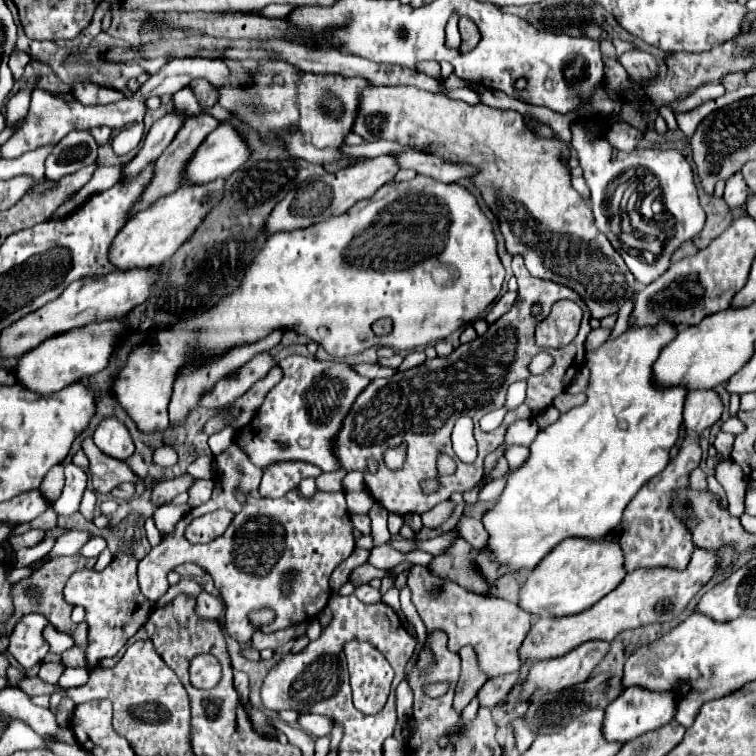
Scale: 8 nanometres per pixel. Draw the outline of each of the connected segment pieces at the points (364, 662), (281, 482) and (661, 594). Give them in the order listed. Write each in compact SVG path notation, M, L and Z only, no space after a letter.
M348 641L344 653L354 691L354 707L362 713L382 711L394 679L390 663L370 643Z
M284 461L268 465L260 483L260 495L274 499L284 497L304 477L316 477L316 465L306 465L302 461Z
M696 547L690 557L690 563L682 571L666 567L636 569L634 573L628 573L624 581L612 593L602 597L594 607L570 617L540 617L532 625L526 641L520 647L520 659L522 663L554 659L566 655L584 641L592 639L612 641L618 633L626 629L638 629L642 625L652 623L670 623L678 619L678 615L686 609L692 597L716 575L718 567L720 567L718 551Z

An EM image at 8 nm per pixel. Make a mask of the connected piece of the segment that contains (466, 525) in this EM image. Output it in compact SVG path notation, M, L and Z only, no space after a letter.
M462 515L462 517L460 517L460 521L458 521L458 529L460 529L462 539L466 539L466 541L476 549L476 551L486 553L488 531L484 529L482 521L476 521L476 519L472 519L472 517Z

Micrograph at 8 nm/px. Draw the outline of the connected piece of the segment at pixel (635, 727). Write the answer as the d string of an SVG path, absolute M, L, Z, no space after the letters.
M678 681L678 685L670 691L650 691L642 687L628 687L624 689L608 707L606 707L606 719L604 719L604 737L608 741L632 741L634 737L660 729L662 725L668 725L678 711L678 701L690 691L688 681Z

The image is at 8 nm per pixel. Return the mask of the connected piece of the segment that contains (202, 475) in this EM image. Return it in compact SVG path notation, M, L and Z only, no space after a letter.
M212 455L199 456L188 468L187 473L196 479L211 479L214 477L214 459Z

